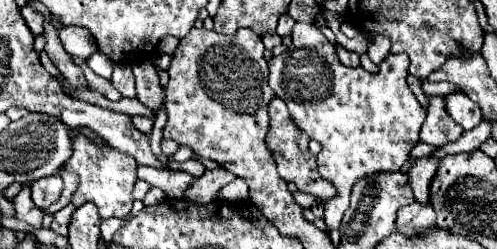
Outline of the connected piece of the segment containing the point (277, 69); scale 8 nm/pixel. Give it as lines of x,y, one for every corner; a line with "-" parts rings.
296,23
296,37
292,37
292,45
296,49
290,49
278,57
272,57
270,61
270,85
272,85
272,91
276,93
276,97
280,97
282,101
286,101
288,105
288,111
294,119
294,123
314,141
318,141
322,145
322,151
318,155
318,171
322,177
326,177
326,181
330,181
334,187
336,187
336,197
332,199
326,199
324,201
324,221
330,229
338,229
340,227
340,221
342,221
342,215
344,211
348,209
350,205
350,193
352,193
352,185
360,179
368,179
368,177
374,177
376,173
388,173
388,171
398,171
402,167
402,163
408,159
408,153
410,149
418,143
418,135
420,135
420,127
422,127
422,121
426,117
426,111
422,109
422,105
418,103
418,99
414,97
414,93
410,91
408,83
406,83
406,77
408,77
408,55
406,53
398,53
398,55
388,55
382,63
380,63
380,73
378,75
372,75
368,73
366,69
358,67
358,69
352,69
352,67
346,67
338,61
338,55
336,55
336,47
322,35
322,31
312,25
312,23

